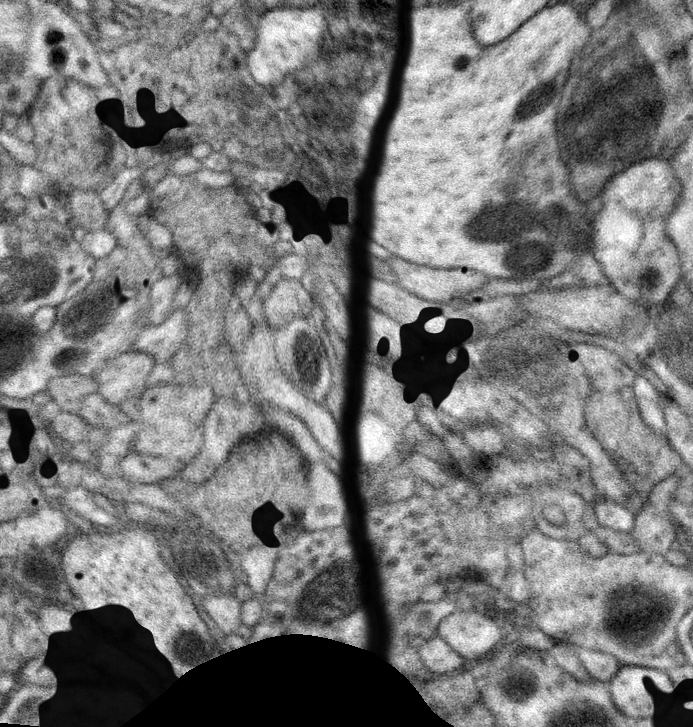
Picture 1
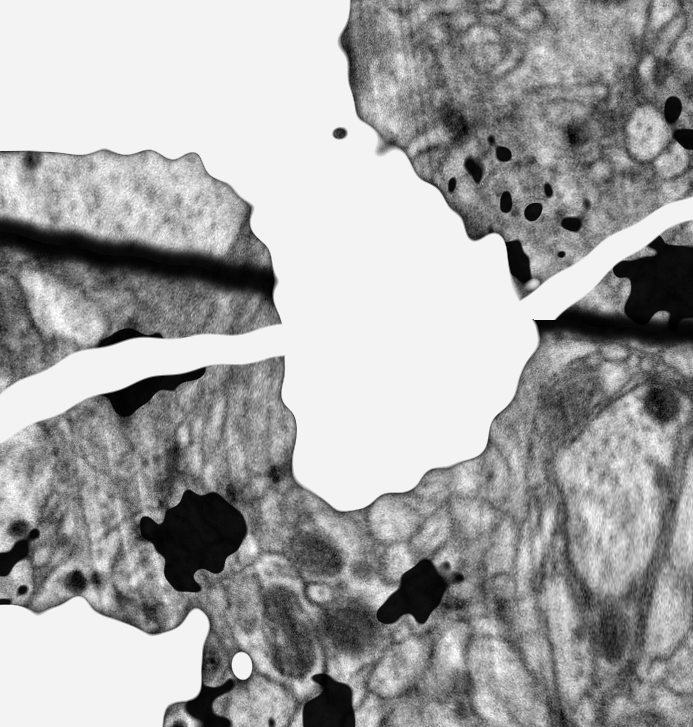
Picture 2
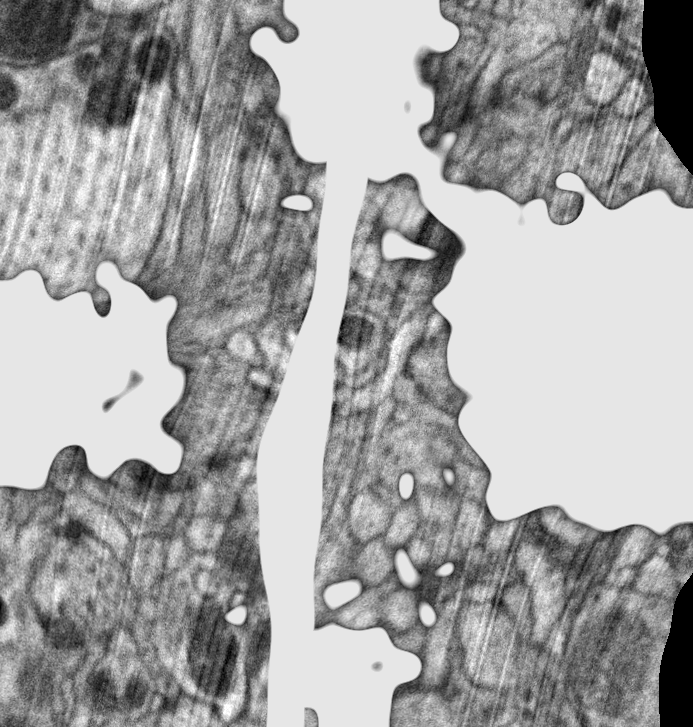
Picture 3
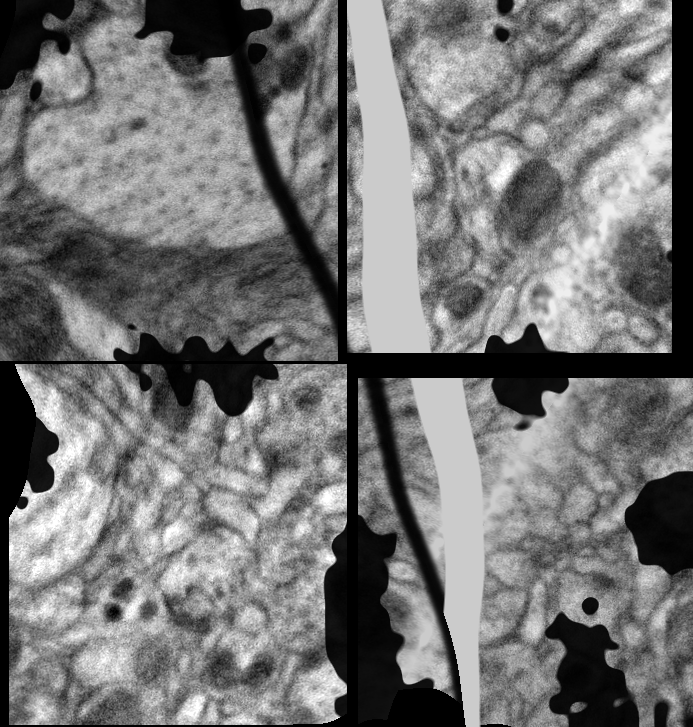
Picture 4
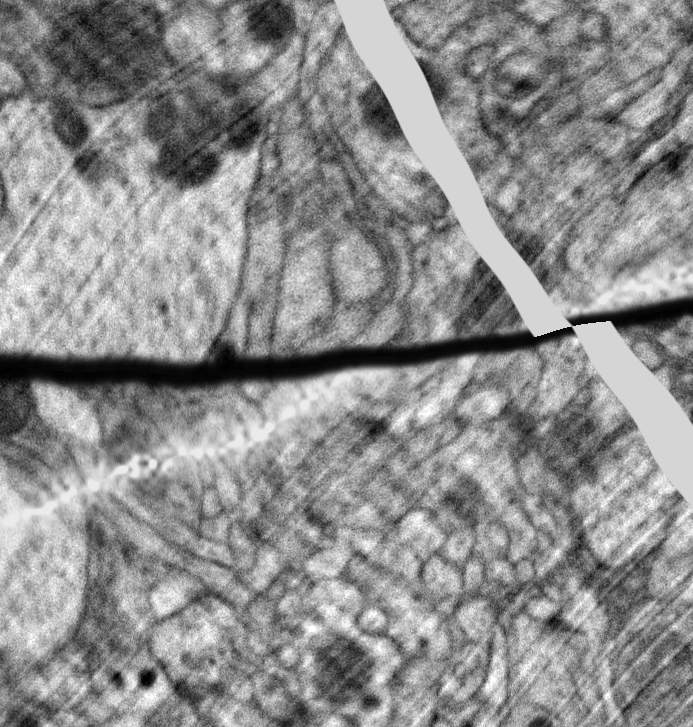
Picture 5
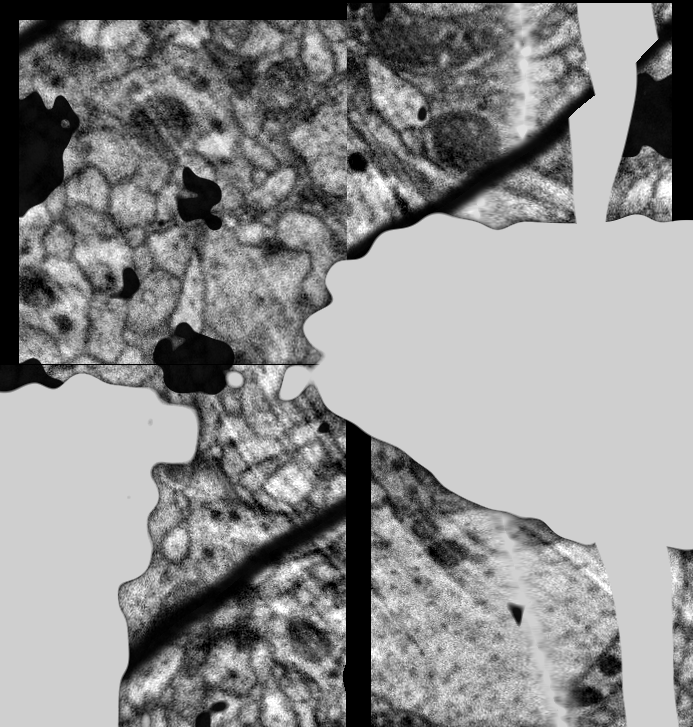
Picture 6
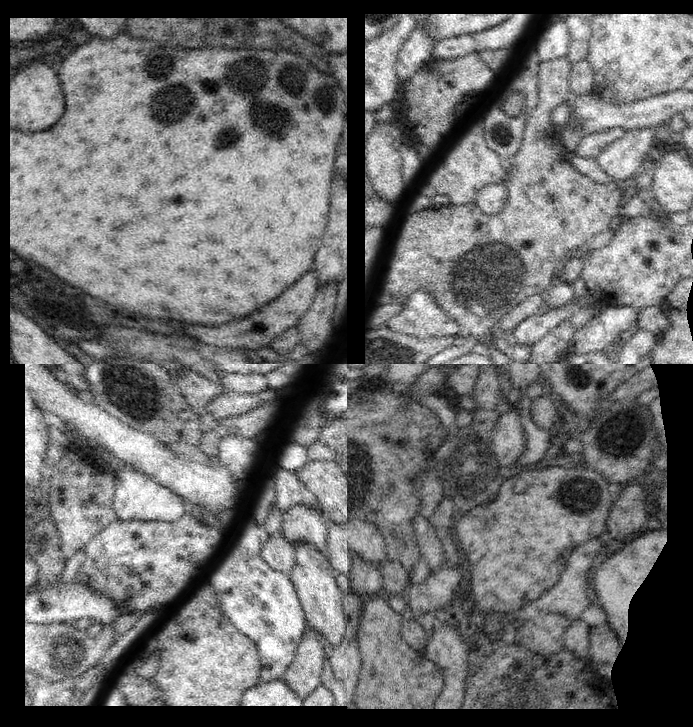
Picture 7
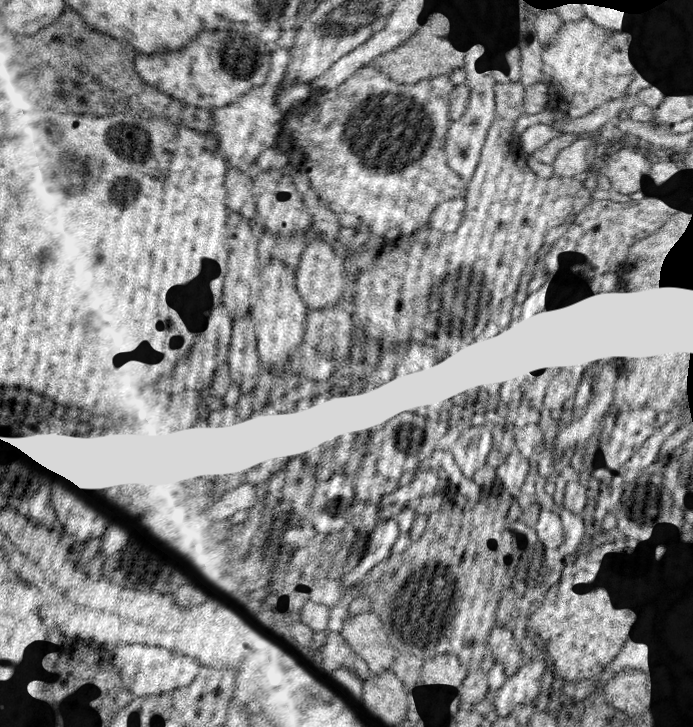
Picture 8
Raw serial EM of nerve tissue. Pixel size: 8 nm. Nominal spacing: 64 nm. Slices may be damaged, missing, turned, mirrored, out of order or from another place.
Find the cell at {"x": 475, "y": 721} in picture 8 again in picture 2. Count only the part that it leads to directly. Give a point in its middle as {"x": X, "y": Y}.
{"x": 497, "y": 675}

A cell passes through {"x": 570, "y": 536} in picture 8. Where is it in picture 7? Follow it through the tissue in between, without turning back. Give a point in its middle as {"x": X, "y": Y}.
{"x": 538, "y": 441}

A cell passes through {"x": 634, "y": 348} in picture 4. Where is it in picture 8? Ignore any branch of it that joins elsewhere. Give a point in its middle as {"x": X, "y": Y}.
{"x": 550, "y": 532}

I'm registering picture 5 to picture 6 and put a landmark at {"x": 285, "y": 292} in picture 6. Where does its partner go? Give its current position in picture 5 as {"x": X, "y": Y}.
{"x": 570, "y": 670}

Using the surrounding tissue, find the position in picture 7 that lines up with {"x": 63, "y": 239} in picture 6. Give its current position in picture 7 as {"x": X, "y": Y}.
{"x": 280, "y": 552}

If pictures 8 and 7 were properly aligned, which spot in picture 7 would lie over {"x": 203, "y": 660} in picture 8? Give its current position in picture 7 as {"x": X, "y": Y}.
{"x": 194, "y": 508}

